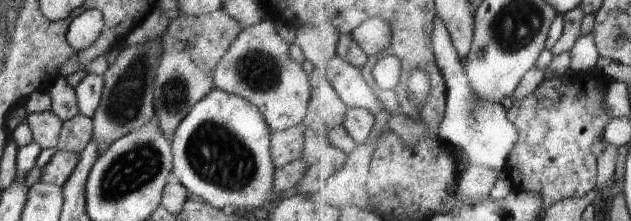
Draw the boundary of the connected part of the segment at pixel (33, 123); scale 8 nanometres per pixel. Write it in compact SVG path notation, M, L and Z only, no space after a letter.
M52 112L30 113L25 118L25 123L32 131L32 138L42 150L46 148L56 149L59 141L59 134L62 128L62 120Z

